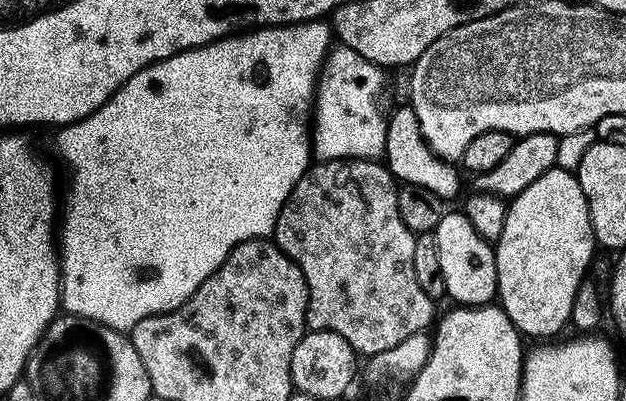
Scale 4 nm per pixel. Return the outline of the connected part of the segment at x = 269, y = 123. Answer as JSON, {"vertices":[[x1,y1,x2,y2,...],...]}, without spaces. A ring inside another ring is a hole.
{"vertices":[[322,18,305,20,299,24,275,24,242,30,141,68,132,74,132,78,128,78,126,84,121,84,91,116,59,127,54,144,58,147,59,158,70,164,70,197,66,200,66,217,60,220,61,307,69,315,80,316,87,322,95,320,95,325,115,328,123,334,129,333,144,318,161,316,163,312,171,312,186,303,192,293,209,276,213,276,216,269,222,267,226,255,240,242,269,237,284,202,312,163,312,109,318,78,331,47,332,28]]}

